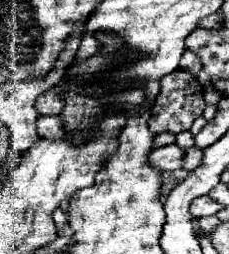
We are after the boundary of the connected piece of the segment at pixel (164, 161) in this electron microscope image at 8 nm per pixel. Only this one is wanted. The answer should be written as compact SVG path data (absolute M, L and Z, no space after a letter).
M165 145L155 149L149 155L149 161L153 167L161 169L161 171L173 171L173 169L181 169L183 167L183 159L185 159L185 149L181 149L179 145Z

